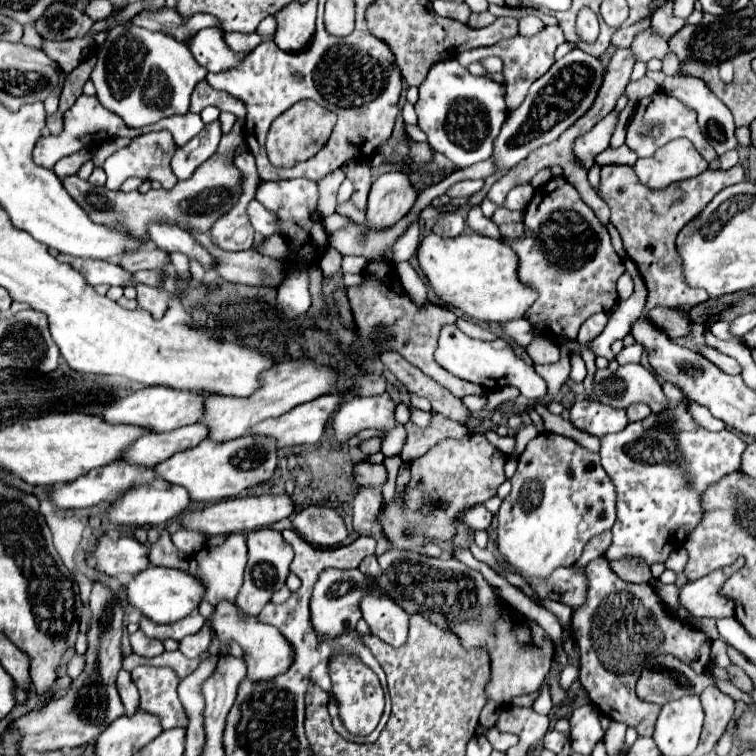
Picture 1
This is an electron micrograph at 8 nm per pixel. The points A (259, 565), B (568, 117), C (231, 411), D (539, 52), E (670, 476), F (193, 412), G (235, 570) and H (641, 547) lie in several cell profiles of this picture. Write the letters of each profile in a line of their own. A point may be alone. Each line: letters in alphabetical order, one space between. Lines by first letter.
A
B
C
D
E H
F
G

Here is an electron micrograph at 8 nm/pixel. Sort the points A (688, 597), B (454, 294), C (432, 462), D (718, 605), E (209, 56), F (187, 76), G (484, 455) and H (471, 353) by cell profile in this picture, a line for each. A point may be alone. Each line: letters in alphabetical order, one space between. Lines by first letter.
A D
B
C G
E
F
H

